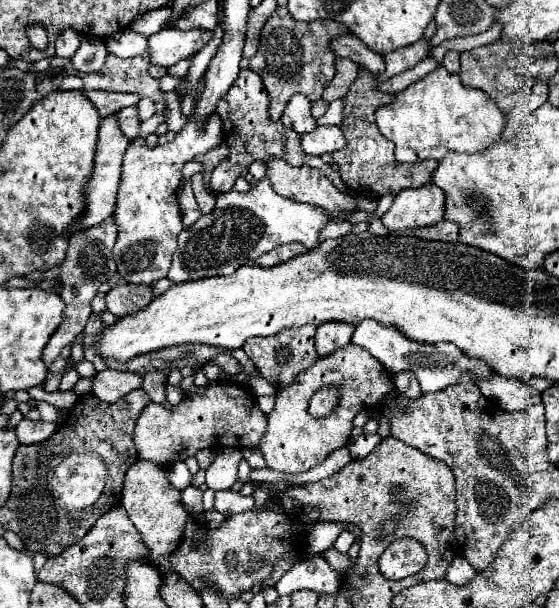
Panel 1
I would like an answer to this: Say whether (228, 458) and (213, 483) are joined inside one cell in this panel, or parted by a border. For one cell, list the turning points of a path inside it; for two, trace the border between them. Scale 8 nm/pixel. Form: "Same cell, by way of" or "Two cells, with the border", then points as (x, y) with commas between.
Same cell, by way of (223, 475)

